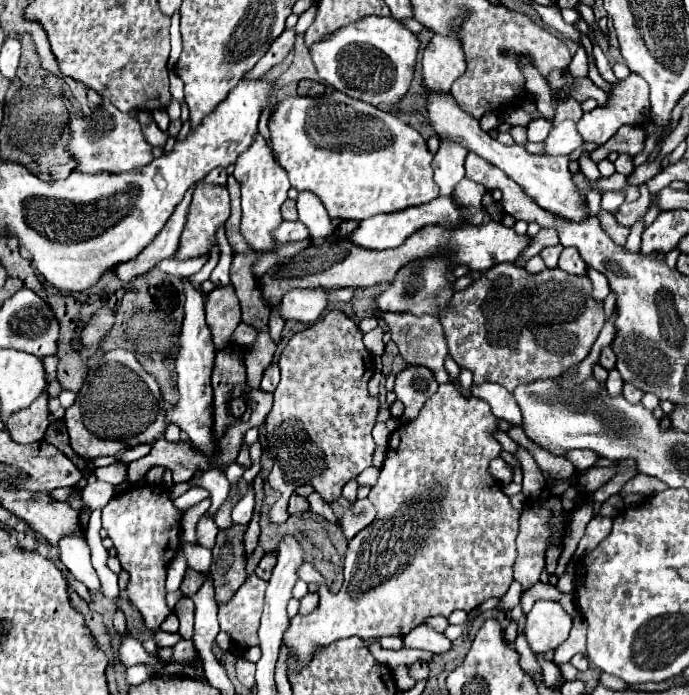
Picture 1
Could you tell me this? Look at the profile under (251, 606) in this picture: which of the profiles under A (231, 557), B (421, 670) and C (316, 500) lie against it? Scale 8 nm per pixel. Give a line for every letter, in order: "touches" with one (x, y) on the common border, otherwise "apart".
A: touches (234, 593)
B: apart
C: apart

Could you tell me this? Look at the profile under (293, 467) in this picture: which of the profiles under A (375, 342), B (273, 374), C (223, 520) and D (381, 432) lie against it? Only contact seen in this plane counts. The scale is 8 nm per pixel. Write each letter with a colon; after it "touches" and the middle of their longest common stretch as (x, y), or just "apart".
A: touches (366, 347)
B: touches (280, 377)
C: apart
D: touches (372, 435)

